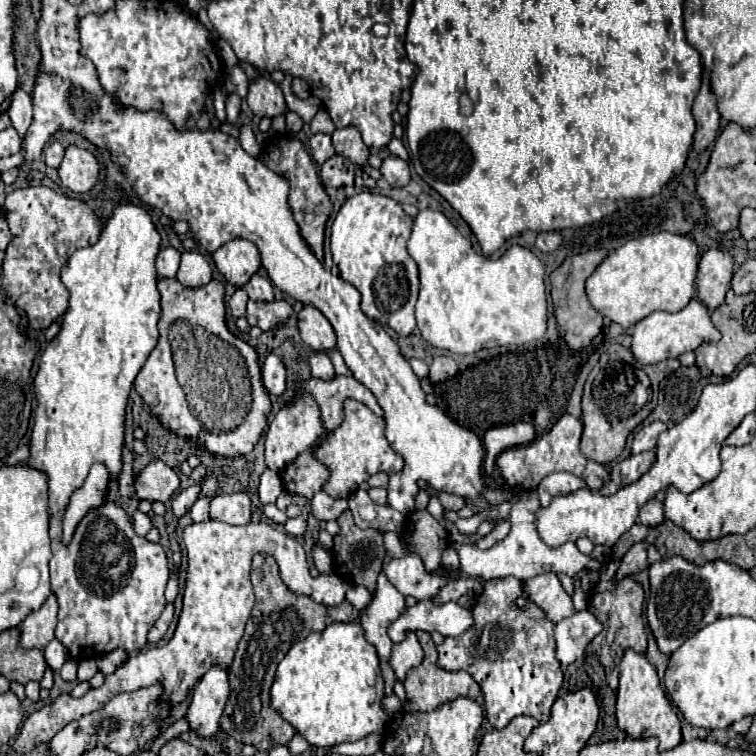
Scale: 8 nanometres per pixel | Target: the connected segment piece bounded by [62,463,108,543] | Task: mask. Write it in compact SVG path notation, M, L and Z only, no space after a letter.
M102 463L92 465L86 483L72 495L72 501L64 513L64 543L70 543L78 521L92 509L102 505L108 493L108 473Z

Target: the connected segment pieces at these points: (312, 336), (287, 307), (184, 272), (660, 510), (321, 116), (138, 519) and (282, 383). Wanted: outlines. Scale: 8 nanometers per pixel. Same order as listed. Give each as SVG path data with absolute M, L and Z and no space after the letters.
M304 305L298 313L298 329L302 341L314 351L332 351L336 345L336 333L330 321L312 305Z
M248 301L248 313L246 319L250 327L258 325L262 331L276 329L280 323L284 323L294 313L292 303L288 301Z
M184 251L176 279L184 287L192 287L192 289L202 287L202 285L206 285L212 279L210 265L208 265L208 261L200 253L196 253L196 251Z
M650 499L642 509L640 509L640 519L638 519L642 525L648 525L648 527L654 527L654 525L660 525L664 521L664 505L656 499Z
M320 109L318 115L310 123L310 129L312 129L312 133L332 133L336 129L336 125L332 123L330 115L326 113L326 109Z
M136 511L134 513L134 529L136 529L136 533L138 535L146 535L150 531L150 527L152 527L152 523L150 523L148 515L142 513L142 511Z
M270 353L262 365L262 379L264 387L272 395L282 395L286 391L286 367L282 359L274 353Z

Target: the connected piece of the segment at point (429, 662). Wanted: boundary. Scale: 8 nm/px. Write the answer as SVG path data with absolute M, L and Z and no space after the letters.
M418 631L418 641L424 649L424 661L422 665L410 669L406 673L406 679L404 679L404 687L406 687L406 701L404 701L404 711L406 713L418 713L418 711L434 711L438 709L440 705L448 703L448 701L454 701L458 697L470 697L470 699L478 699L480 697L480 687L478 683L466 673L466 671L458 671L458 673L450 673L450 671L444 671L440 669L434 659L438 657L436 655L436 645L430 637L430 633L426 631Z

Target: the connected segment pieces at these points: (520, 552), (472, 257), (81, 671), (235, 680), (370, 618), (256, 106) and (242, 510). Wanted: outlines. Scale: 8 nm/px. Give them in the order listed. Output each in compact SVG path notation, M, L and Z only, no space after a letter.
M536 491L516 493L512 499L512 511L508 515L508 519L514 519L514 523L512 523L512 529L506 535L506 539L498 541L496 545L492 545L486 551L480 551L472 543L460 543L460 565L462 565L460 575L484 577L486 581L490 581L490 579L502 579L508 575L514 575L516 579L530 579L540 573L552 571L552 573L566 573L566 575L574 577L584 567L596 567L592 557L578 551L576 543L564 543L556 549L548 547L540 539L538 529L536 529L536 511L538 509L540 509L540 503L538 503Z
M422 209L416 215L416 219L414 219L412 237L408 239L408 253L416 261L418 271L420 271L420 297L418 297L418 303L416 303L418 329L422 333L422 337L432 347L436 347L436 349L448 349L448 351L460 353L460 355L468 355L468 353L478 353L480 347L482 349L488 349L488 347L500 347L500 345L524 345L528 341L536 341L536 339L540 339L544 335L544 331L546 331L546 289L544 289L544 279L542 279L544 265L540 263L540 259L530 249L524 249L520 245L512 245L500 257L484 257L484 255L478 255L471 245L471 240L468 237L462 237L462 233L440 211Z
M94 659L80 661L77 670L77 679L79 681L89 681L99 671Z
M268 555L254 557L252 585L256 605L246 623L246 631L238 645L234 663L228 671L230 695L220 719L220 729L226 735L234 737L238 743L254 745L258 751L270 751L276 745L286 745L294 737L294 727L288 721L284 721L270 705L270 687L278 663L294 643L306 639L314 631L326 629L336 621L354 621L358 613L352 609L348 601L344 601L338 607L326 607L314 603L310 597L290 593L290 589L286 589L286 585L280 579L276 561Z
M382 571L378 575L378 587L376 587L374 601L360 615L364 637L368 643L376 647L378 657L382 661L388 661L392 653L392 641L386 635L386 629L392 621L400 617L402 609L404 609L404 595L388 581L386 573Z
M256 77L250 81L246 101L258 117L276 117L286 113L284 95L280 87L268 77Z
M248 493L216 495L210 503L210 517L226 521L230 525L246 525L252 517L252 501Z

